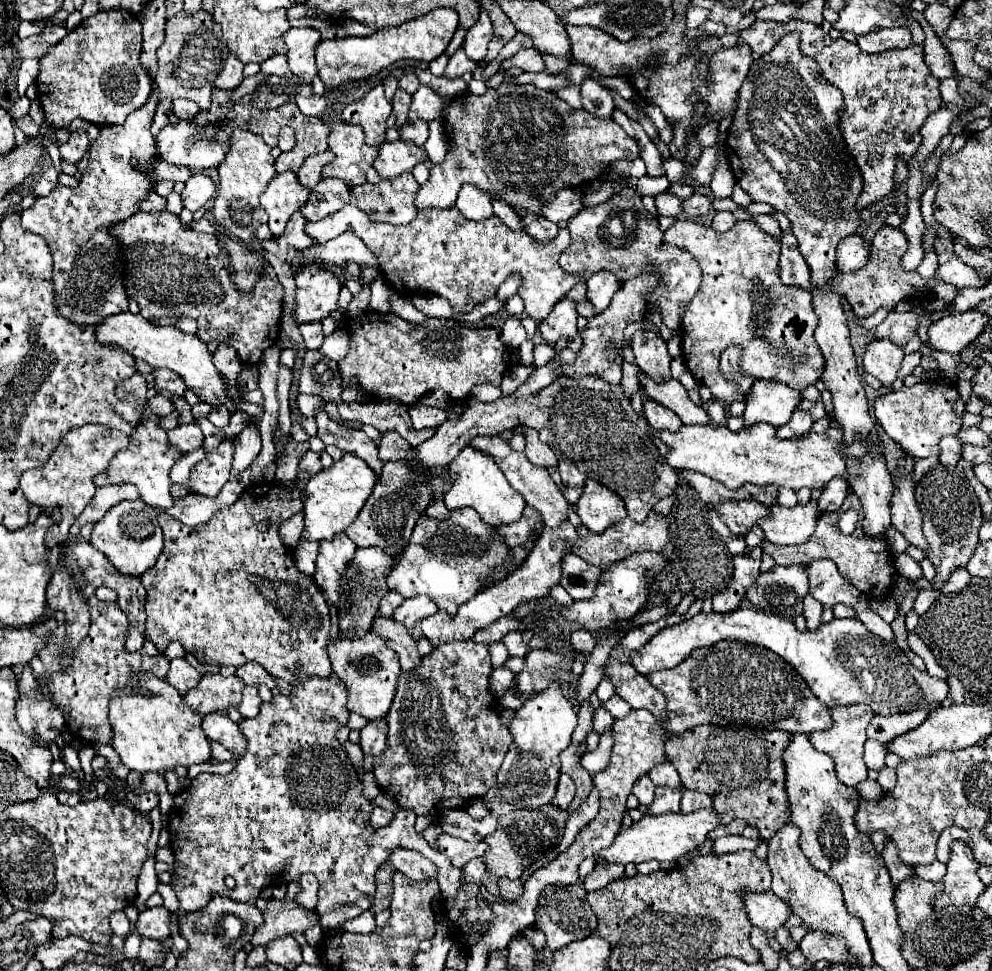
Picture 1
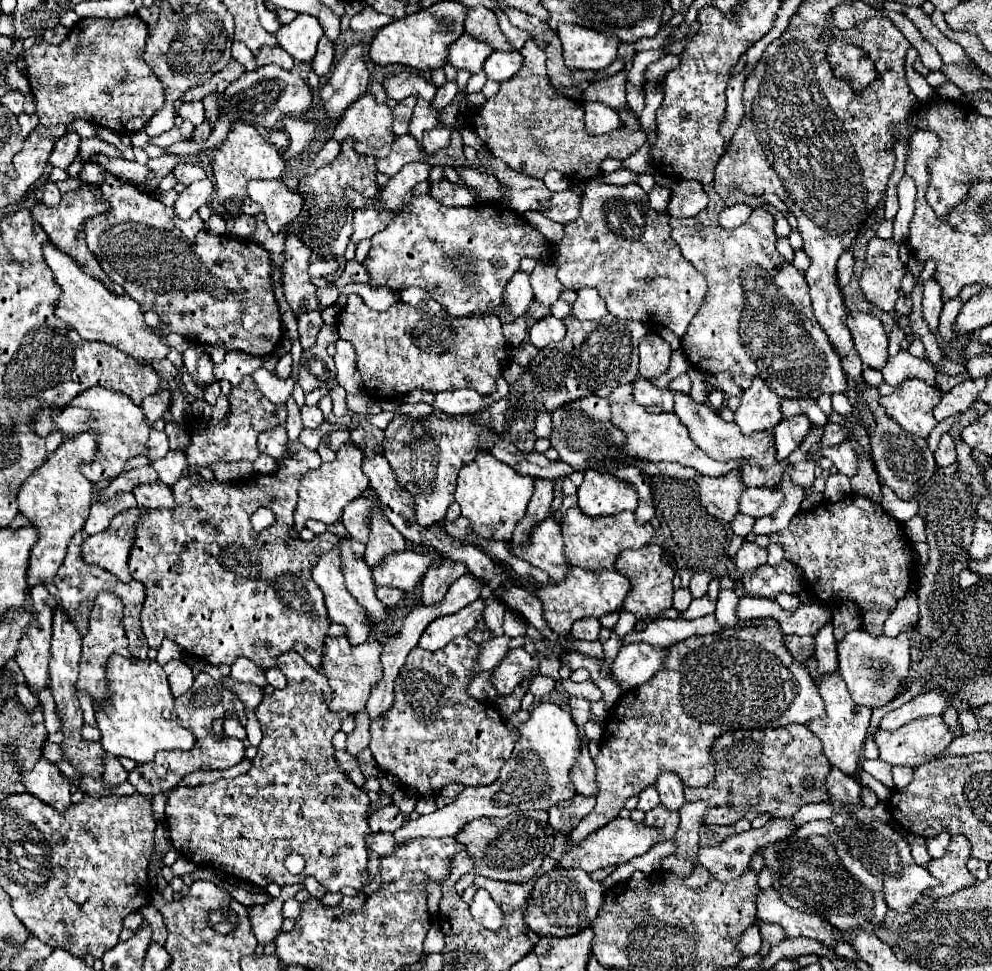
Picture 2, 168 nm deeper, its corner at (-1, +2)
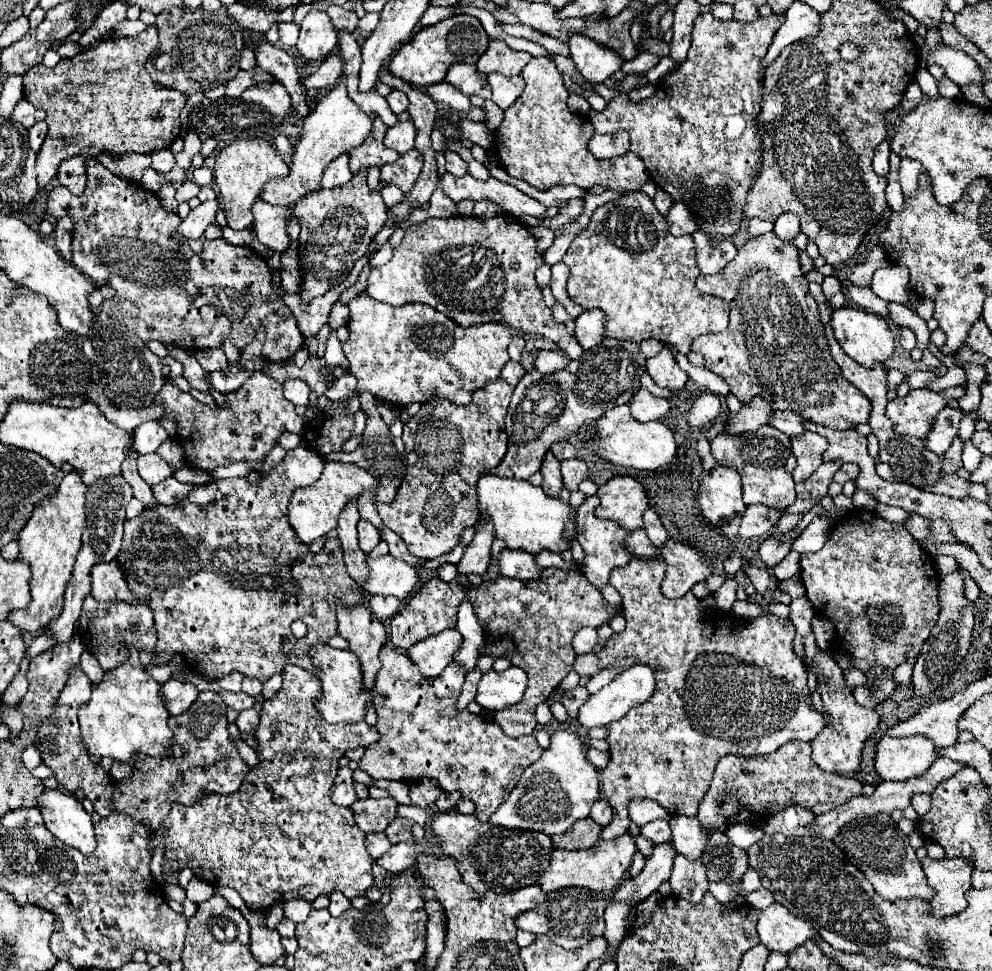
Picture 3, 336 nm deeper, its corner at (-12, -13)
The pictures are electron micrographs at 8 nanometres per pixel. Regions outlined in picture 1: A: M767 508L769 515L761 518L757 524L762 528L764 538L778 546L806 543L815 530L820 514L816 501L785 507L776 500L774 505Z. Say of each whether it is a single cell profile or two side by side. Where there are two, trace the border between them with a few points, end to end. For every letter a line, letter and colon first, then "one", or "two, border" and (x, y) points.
A: one

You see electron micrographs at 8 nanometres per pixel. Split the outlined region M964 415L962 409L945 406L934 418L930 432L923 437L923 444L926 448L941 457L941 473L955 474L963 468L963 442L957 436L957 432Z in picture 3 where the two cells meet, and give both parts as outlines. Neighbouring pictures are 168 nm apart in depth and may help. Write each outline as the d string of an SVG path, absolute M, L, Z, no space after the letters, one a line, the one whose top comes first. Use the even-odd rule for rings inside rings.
M950 406L942 408L934 418L930 432L923 437L926 448L937 456L944 455L947 448L952 445L952 440L957 435L960 420L964 415L962 409L953 409Z
M956 435L952 440L950 448L947 448L944 455L941 456L941 473L955 474L960 468L963 468L962 446L962 440Z

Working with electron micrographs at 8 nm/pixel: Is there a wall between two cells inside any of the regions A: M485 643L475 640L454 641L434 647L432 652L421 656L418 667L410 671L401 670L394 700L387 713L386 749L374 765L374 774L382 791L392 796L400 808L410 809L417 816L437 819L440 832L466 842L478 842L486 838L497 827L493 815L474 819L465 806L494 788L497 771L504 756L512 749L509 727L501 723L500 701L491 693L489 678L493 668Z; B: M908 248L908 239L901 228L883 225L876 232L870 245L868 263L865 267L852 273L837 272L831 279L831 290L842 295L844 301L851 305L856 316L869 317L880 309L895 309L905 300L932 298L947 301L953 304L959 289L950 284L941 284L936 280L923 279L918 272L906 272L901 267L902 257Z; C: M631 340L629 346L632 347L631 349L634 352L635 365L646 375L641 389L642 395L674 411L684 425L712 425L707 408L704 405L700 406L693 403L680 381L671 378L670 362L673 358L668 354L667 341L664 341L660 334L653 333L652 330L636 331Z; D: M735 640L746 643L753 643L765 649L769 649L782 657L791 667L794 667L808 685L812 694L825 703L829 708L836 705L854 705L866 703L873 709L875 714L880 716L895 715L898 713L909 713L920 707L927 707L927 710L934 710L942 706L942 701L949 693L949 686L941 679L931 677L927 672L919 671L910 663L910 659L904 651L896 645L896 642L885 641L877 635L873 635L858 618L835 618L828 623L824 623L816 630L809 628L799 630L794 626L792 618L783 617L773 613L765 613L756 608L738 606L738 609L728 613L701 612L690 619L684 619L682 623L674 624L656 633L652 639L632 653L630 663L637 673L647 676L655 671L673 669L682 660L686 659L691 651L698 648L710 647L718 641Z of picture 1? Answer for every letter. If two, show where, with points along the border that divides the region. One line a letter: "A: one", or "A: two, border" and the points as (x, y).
A: two, border (464, 808), (448, 810), (437, 819)
B: one
C: two, border (646, 377), (649, 376), (656, 382), (664, 382), (671, 378)
D: one

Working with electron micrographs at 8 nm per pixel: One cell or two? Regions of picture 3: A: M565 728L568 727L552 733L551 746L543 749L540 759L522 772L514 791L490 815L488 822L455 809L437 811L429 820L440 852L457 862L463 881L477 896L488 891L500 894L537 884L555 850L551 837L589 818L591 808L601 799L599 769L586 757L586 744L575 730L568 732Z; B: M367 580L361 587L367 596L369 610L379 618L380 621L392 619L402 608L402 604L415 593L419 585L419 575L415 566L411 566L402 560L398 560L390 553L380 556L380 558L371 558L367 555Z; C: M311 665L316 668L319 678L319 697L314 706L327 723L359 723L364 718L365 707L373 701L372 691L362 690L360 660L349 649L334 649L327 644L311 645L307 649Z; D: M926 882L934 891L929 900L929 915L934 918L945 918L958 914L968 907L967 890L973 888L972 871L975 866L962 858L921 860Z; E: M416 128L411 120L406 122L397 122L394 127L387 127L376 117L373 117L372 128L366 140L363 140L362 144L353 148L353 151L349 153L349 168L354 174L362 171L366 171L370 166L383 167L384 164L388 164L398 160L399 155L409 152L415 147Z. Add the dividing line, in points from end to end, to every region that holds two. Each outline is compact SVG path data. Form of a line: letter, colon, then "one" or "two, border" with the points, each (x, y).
A: two, border (487, 822), (504, 827), (542, 831), (550, 837)
B: two, border (367, 596), (369, 594), (394, 595), (402, 603)
C: one
D: one
E: two, border (387, 127), (382, 137), (382, 142), (399, 154)

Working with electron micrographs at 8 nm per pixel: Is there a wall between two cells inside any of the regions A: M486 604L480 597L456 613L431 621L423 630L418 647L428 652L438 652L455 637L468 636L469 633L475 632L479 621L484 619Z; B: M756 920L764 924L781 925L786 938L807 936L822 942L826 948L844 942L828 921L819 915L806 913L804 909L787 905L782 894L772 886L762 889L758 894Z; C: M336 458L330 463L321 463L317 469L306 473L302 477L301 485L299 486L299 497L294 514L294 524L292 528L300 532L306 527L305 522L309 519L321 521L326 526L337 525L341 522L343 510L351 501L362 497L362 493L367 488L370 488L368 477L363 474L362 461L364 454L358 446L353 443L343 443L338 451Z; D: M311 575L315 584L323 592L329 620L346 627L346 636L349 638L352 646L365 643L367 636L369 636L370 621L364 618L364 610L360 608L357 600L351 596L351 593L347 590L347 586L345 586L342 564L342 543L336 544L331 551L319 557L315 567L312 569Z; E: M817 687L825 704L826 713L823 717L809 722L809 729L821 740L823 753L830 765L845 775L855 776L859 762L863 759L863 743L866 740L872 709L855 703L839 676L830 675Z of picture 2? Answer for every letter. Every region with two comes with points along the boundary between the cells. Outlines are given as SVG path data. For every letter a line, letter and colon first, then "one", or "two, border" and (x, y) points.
A: one
B: one
C: one
D: one
E: one

